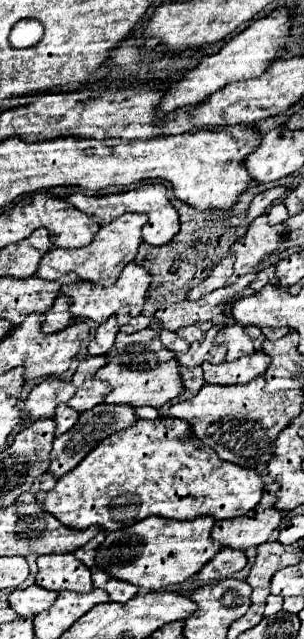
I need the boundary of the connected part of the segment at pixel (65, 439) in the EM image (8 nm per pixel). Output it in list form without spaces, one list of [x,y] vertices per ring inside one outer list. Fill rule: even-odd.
[[[100,403],[92,411],[84,411],[80,415],[78,423],[70,431],[66,431],[64,435],[54,439],[54,449],[50,453],[50,473],[54,477],[62,477],[70,469],[74,469],[108,435],[132,427],[136,423],[136,419],[138,419],[136,407],[132,407],[132,405],[104,405],[104,403]]]

